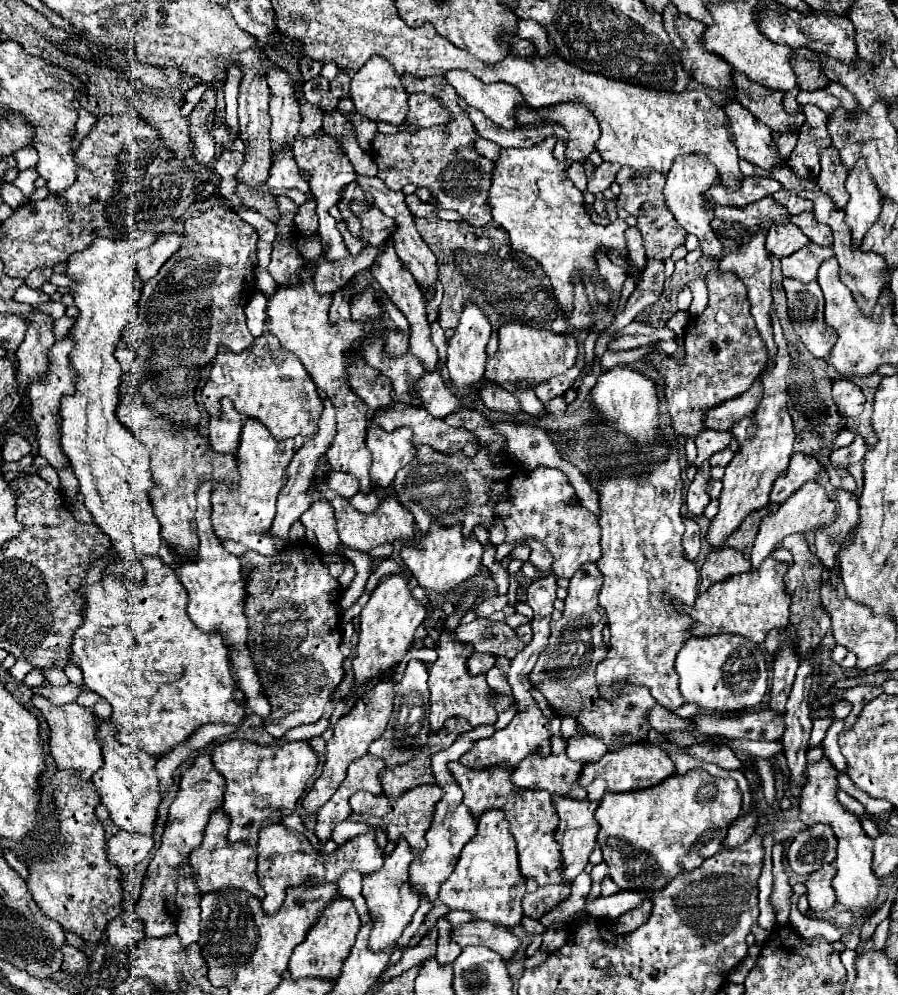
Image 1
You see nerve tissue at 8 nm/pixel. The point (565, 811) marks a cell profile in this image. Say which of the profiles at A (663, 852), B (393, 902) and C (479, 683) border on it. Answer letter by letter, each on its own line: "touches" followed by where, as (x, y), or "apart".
A: touches (598, 824)
B: apart
C: apart

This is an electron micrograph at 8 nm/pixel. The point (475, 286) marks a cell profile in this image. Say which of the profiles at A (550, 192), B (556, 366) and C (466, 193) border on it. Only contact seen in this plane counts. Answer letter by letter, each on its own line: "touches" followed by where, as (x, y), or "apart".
A: touches (536, 261)
B: touches (526, 325)
C: touches (474, 225)

